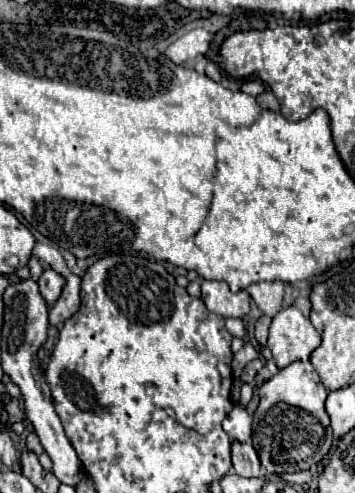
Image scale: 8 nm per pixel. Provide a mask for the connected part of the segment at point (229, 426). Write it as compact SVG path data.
M235 406L231 414L223 420L223 430L237 442L251 440L251 416L245 412L243 406Z

